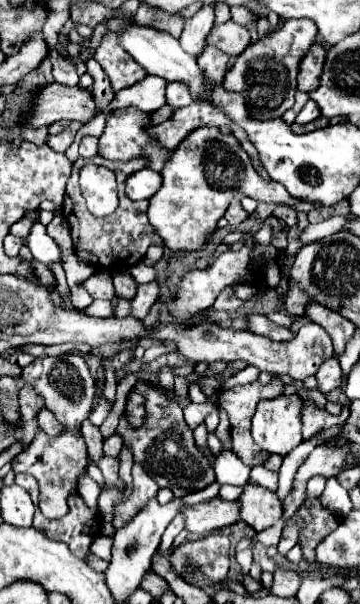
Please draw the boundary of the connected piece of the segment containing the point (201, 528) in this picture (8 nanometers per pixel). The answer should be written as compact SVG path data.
M220 497L206 501L206 503L198 503L198 505L184 505L180 513L184 515L186 529L196 535L206 535L212 529L232 525L240 519L238 503L222 501Z

